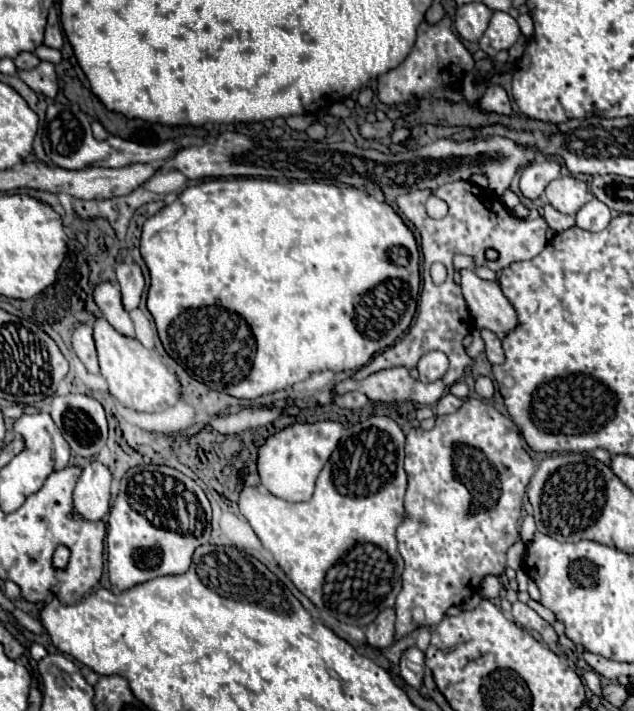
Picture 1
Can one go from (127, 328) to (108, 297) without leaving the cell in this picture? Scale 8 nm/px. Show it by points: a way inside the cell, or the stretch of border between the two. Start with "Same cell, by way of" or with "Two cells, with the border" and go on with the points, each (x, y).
Same cell, by way of (115, 312)

